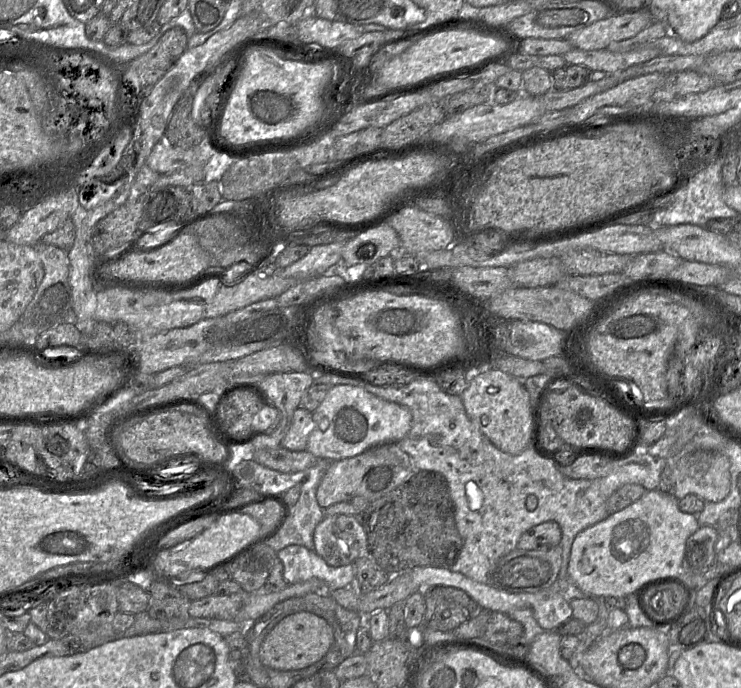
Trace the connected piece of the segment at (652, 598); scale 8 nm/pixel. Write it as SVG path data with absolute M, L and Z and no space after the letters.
M667 583L645 592L640 598L640 607L650 619L663 621L675 616L685 601L685 589L679 584Z

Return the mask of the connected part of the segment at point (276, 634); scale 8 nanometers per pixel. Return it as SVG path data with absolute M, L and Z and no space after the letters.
M307 611L297 612L283 618L266 635L260 647L260 661L274 670L303 669L321 660L333 642L333 627L325 619Z

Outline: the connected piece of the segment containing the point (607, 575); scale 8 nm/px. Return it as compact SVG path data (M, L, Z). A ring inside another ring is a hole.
M647 491L640 499L606 519L579 532L571 547L568 579L584 595L597 599L627 597L643 583L679 576L687 539L700 527L694 514L679 509L679 500L671 493Z

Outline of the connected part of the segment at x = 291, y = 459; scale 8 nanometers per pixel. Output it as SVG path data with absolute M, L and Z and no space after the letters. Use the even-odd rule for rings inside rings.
M280 446L255 450L253 460L278 472L296 473L314 466L318 458L307 450L290 451Z

